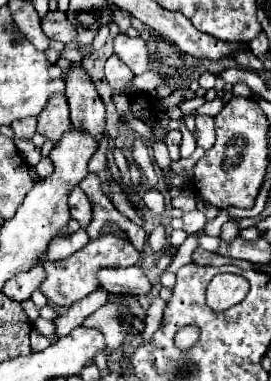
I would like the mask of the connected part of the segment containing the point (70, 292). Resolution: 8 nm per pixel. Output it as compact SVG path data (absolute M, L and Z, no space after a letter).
M106 222L102 226L102 234L94 240L88 240L88 244L84 248L80 248L78 252L74 252L72 256L64 258L60 262L44 264L46 278L38 286L38 290L48 298L48 302L74 304L76 300L98 290L98 286L100 286L98 284L98 270L102 270L102 268L126 268L126 266L142 262L144 252L136 250L128 238L120 238L114 232L120 232L120 226L116 222Z

